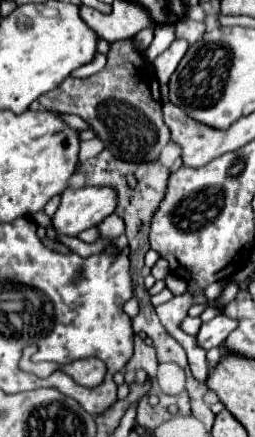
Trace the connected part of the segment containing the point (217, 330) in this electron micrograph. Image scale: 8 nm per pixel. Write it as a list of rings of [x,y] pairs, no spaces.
[[[219,313],[215,319],[201,325],[201,329],[197,333],[197,345],[201,345],[201,349],[205,349],[205,351],[219,347],[235,327],[237,327],[235,319],[229,319],[227,315]]]

